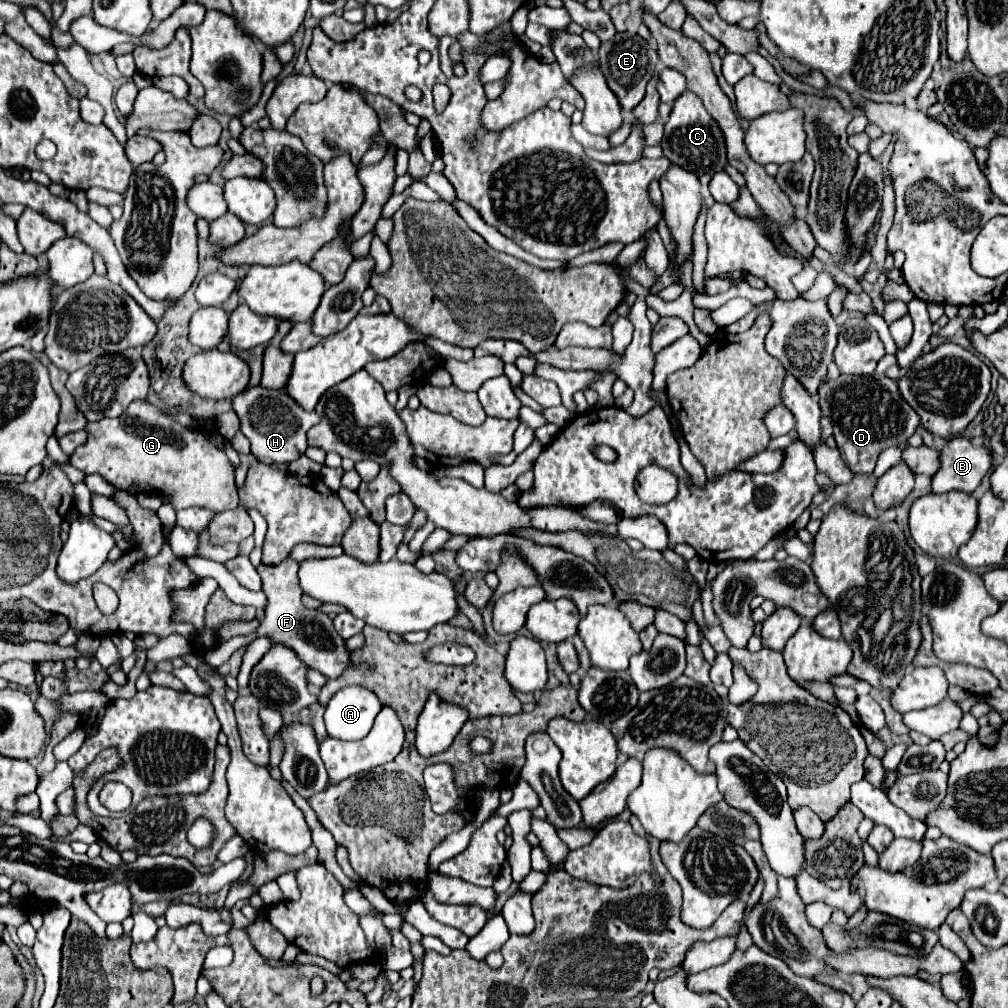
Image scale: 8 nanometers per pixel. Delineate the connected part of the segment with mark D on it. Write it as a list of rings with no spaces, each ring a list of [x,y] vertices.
[[[842,374],[834,382],[824,382],[820,386],[820,406],[822,416],[830,416],[834,420],[834,438],[842,460],[854,474],[872,474],[878,454],[890,446],[890,442],[906,442],[920,424],[920,416],[906,404],[906,400],[898,392],[898,384],[886,376],[846,376]]]

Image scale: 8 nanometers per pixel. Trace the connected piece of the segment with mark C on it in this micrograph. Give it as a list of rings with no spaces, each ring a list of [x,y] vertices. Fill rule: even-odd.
[[[686,90],[686,92],[682,92],[680,98],[676,98],[670,118],[666,122],[662,150],[670,162],[674,162],[698,176],[702,176],[706,172],[714,174],[718,170],[724,170],[724,164],[726,164],[724,136],[720,132],[718,124],[714,122],[714,118],[702,106],[702,100],[694,92]]]

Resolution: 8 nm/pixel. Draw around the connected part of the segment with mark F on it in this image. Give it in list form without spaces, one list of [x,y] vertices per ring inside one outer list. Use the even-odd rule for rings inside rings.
[[[292,558],[284,560],[278,566],[260,564],[256,568],[260,578],[262,578],[262,592],[268,598],[268,604],[264,608],[264,618],[260,620],[260,626],[256,628],[254,634],[230,638],[228,642],[218,644],[218,648],[212,648],[210,652],[206,652],[206,662],[210,666],[218,668],[220,664],[224,664],[230,658],[232,652],[236,652],[238,648],[246,648],[258,636],[268,636],[272,640],[272,644],[286,644],[290,650],[296,652],[296,656],[306,664],[306,668],[318,670],[326,678],[338,678],[350,666],[350,652],[346,652],[346,648],[342,644],[344,640],[336,634],[328,614],[302,606],[300,600],[302,600],[304,592],[298,584],[298,568],[300,568],[300,562],[296,562]],[[334,642],[338,644],[340,650],[324,650],[324,646],[334,646]]]

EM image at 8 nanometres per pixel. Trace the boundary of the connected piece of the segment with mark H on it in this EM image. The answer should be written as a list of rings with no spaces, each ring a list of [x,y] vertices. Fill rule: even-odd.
[[[262,386],[246,388],[242,394],[232,398],[232,408],[240,418],[240,432],[250,440],[250,450],[260,464],[290,464],[298,460],[308,448],[306,432],[318,424],[316,412],[306,412],[296,400],[290,400],[286,392],[270,390]]]

